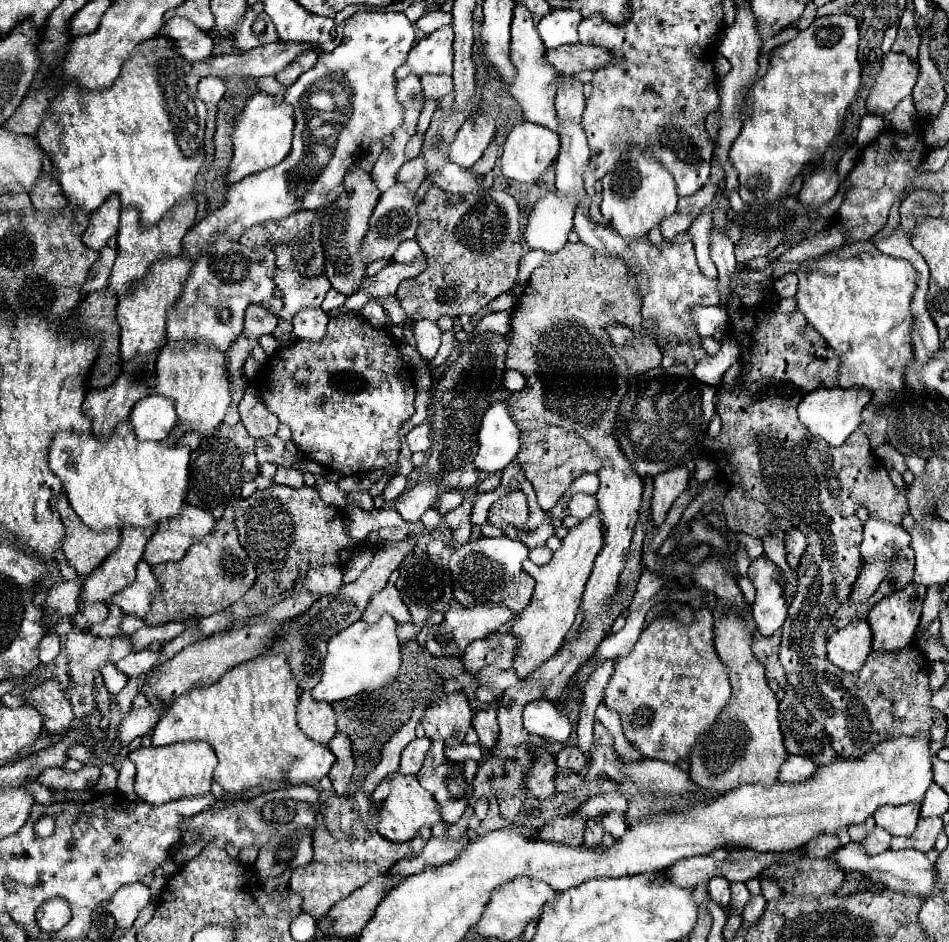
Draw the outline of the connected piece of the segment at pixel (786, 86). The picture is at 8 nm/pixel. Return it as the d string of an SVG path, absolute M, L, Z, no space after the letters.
M833 14L813 20L813 24L807 30L801 30L795 40L779 46L773 52L767 74L759 78L751 88L751 110L745 114L741 134L729 150L729 160L739 174L739 196L743 202L763 204L781 198L783 194L787 194L799 172L807 164L817 162L829 148L831 140L835 138L837 130L845 120L849 104L859 90L861 66L857 60L857 46L857 20L847 14Z

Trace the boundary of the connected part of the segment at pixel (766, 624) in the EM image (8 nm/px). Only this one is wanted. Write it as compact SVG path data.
M759 556L751 562L749 578L755 586L755 602L751 604L755 624L763 636L771 636L787 618L782 579L767 556Z

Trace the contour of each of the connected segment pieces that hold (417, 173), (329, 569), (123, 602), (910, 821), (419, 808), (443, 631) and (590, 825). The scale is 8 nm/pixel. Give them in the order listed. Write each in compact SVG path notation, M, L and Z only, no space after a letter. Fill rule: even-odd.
M421 156L405 162L397 172L397 182L405 184L405 188L413 194L417 192L417 188L421 186L423 180L425 180L425 164L423 164Z
M328 564L309 570L302 583L309 592L325 596L338 592L342 586L342 577L342 571L338 566Z
M141 560L137 564L137 578L131 586L127 586L125 590L121 590L119 594L115 594L109 604L119 604L119 608L123 608L125 614L143 618L149 608L153 598L159 594L159 584L155 574L151 572L151 566Z
M921 804L907 806L883 806L875 812L877 826L885 828L893 836L911 836L919 818Z
M397 772L391 780L391 792L381 806L381 820L377 824L379 834L391 842L409 842L409 840L413 840L413 836L417 834L417 830L421 826L431 828L437 822L441 822L441 814L439 814L439 806L435 802L433 794L427 792L425 788L421 788L421 784L415 776Z
M453 604L451 608L455 608L455 610L447 610L443 622L429 630L427 650L433 656L463 656L465 648L473 640L479 640L479 638L485 638L485 636L493 634L501 624L507 624L513 618L511 610L501 606L501 604L483 604L483 606L473 606L473 608Z
M587 820L587 828L585 828L585 844L587 846L593 846L593 848L599 848L603 846L603 828L599 826L599 820Z

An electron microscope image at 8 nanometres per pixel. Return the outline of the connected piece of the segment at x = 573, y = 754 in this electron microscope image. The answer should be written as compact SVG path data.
M565 746L563 750L557 752L555 764L567 772L581 772L587 764L587 758L581 754L581 750L577 746Z

